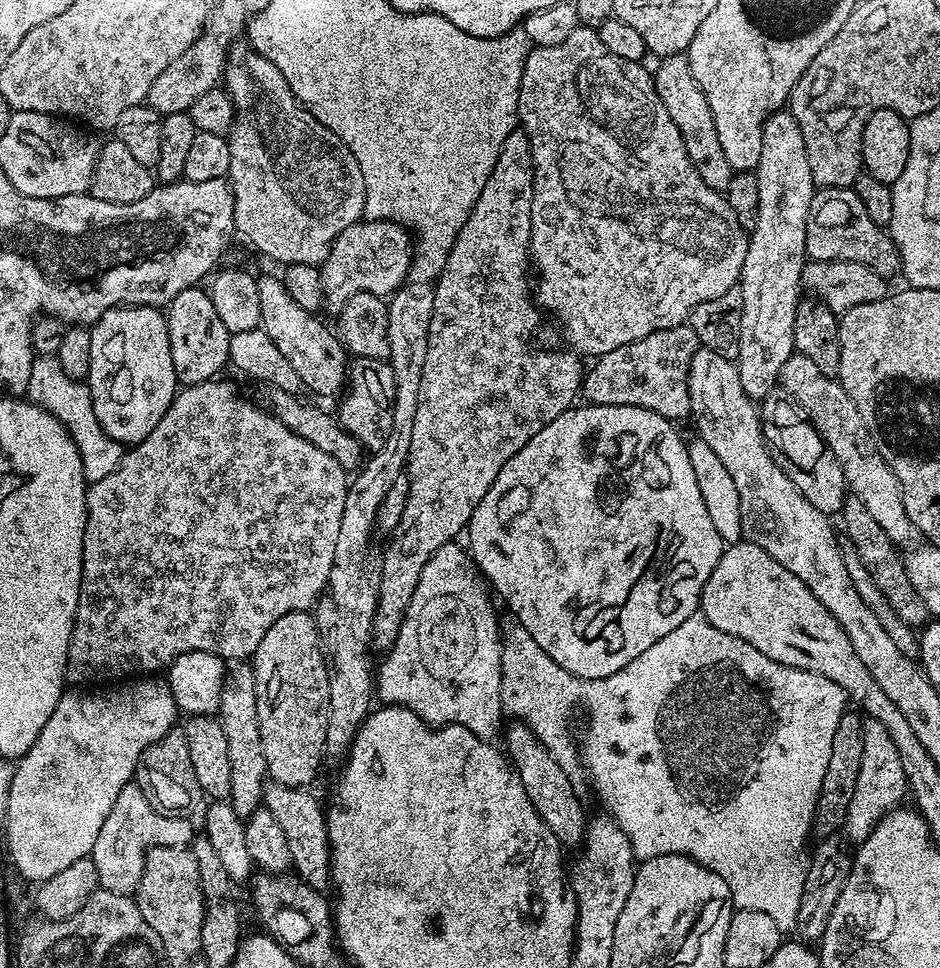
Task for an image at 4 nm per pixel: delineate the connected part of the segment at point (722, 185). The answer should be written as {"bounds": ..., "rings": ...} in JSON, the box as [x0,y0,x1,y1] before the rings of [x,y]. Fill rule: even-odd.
{"bounds":[654,55,734,192],"rings":[[[687,55],[666,56],[657,64],[660,65],[654,68],[656,93],[658,98],[662,98],[662,106],[670,110],[670,118],[674,118],[674,124],[678,126],[682,140],[686,142],[692,165],[715,192],[724,192],[730,186],[734,173],[730,162],[726,162],[726,153],[722,150],[721,139],[718,138],[718,126],[714,126],[710,102],[706,100],[698,78],[694,78],[694,70],[691,69]]]}

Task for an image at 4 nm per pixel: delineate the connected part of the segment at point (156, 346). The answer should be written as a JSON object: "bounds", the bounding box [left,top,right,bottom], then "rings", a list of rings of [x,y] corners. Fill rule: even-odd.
{"bounds":[86,304,178,446],"rings":[[[125,304],[119,308],[106,310],[102,318],[91,325],[90,331],[90,370],[86,383],[90,390],[94,418],[122,446],[141,444],[142,441],[162,422],[162,414],[170,410],[178,391],[178,381],[174,370],[174,358],[170,358],[170,338],[168,318],[160,308],[141,304]]]}

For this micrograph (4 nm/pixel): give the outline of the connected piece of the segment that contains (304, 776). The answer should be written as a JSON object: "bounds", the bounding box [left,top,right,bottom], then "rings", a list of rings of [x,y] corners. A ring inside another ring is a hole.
{"bounds":[250,611,330,788],"rings":[[[311,611],[282,614],[282,618],[278,618],[278,622],[274,622],[274,626],[270,626],[270,630],[266,630],[262,642],[258,642],[258,650],[250,657],[250,663],[254,670],[254,682],[258,694],[258,730],[262,734],[262,754],[266,754],[268,776],[275,783],[285,784],[291,788],[302,788],[311,785],[311,780],[320,772],[320,763],[326,760],[324,747],[326,746],[326,722],[330,710],[330,685],[326,682],[326,662],[322,662],[322,650],[316,633],[315,615]]]}

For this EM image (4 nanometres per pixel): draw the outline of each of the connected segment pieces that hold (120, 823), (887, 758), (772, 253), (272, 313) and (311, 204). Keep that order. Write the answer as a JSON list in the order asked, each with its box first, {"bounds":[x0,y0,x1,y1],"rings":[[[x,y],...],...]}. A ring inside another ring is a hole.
[{"bounds":[90,782,194,893],"rings":[[[129,782],[122,786],[122,792],[114,802],[114,806],[107,816],[102,830],[98,830],[98,839],[94,842],[94,850],[90,859],[94,862],[94,870],[97,871],[97,885],[111,892],[131,893],[136,884],[142,878],[144,869],[144,853],[154,846],[188,846],[191,845],[194,829],[192,829],[191,819],[182,816],[167,816],[158,814],[150,802],[146,802],[146,794],[134,782]]]},{"bounds":[842,718,906,846],"rings":[[[871,718],[865,719],[862,768],[858,770],[854,798],[850,798],[850,806],[842,817],[843,835],[853,845],[858,846],[866,838],[870,838],[872,827],[887,812],[891,812],[893,808],[897,807],[903,801],[900,800],[903,796],[906,796],[906,777],[902,770],[902,758],[898,754],[898,746],[894,742],[894,738],[890,738],[890,734],[886,730],[886,726],[882,726],[882,722]]]},{"bounds":[738,110,817,402],"rings":[[[777,110],[769,116],[768,121],[764,123],[762,138],[762,158],[758,162],[758,166],[754,170],[758,178],[758,218],[756,224],[750,229],[748,237],[748,254],[746,262],[740,271],[740,282],[738,287],[742,290],[742,298],[744,299],[744,309],[742,310],[742,330],[740,331],[740,354],[738,357],[738,367],[740,369],[740,377],[744,383],[744,389],[754,402],[763,401],[764,397],[772,395],[777,387],[782,368],[786,366],[786,362],[791,358],[795,349],[794,342],[794,322],[796,321],[796,311],[802,299],[802,281],[804,279],[804,266],[808,251],[806,250],[806,222],[808,215],[812,209],[814,193],[817,191],[816,183],[812,181],[810,174],[810,158],[806,158],[806,142],[802,142],[802,130],[798,130],[798,122],[794,119],[791,111]]]},{"bounds":[256,275,350,397],"rings":[[[261,275],[256,286],[261,303],[260,327],[270,334],[270,342],[278,346],[282,358],[287,358],[290,366],[294,366],[301,385],[320,396],[339,397],[350,372],[350,356],[339,336],[319,320],[319,315],[302,310],[302,306],[290,298],[283,279]]]},{"bounds":[222,48,366,266],"rings":[[[244,48],[231,49],[231,60],[222,77],[223,87],[236,108],[236,117],[226,137],[230,146],[230,170],[226,179],[232,189],[235,231],[244,235],[250,247],[277,260],[280,266],[319,266],[328,257],[338,234],[346,226],[360,223],[364,216],[366,194],[362,170],[346,142],[334,130],[322,126],[290,90],[286,78],[282,78],[282,70],[262,54]]]}]

